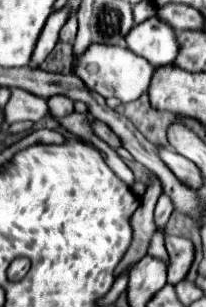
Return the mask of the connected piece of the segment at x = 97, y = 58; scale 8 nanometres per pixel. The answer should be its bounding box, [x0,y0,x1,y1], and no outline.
[75,45,153,103]

